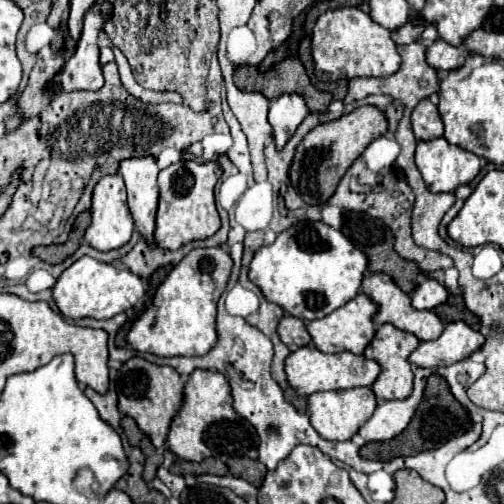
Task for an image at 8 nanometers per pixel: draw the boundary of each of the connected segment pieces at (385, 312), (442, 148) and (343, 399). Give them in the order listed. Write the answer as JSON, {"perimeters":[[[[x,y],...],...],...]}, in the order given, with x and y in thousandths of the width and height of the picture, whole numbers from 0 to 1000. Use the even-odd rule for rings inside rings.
{"perimeters":[[[[726,542],[722,546],[722,562],[718,562],[718,581],[726,589],[734,589],[746,605],[750,605],[750,621],[742,625],[742,641],[746,645],[762,645],[762,641],[778,641],[782,649],[798,653],[798,657],[810,657],[810,661],[821,661],[833,677],[857,677],[857,673],[869,673],[881,657],[881,645],[877,637],[869,633],[869,625],[861,617],[829,617],[817,609],[817,597],[813,597],[813,585],[806,585],[794,569],[786,569],[786,562],[754,542]]],[[[881,272],[825,292],[825,327],[857,383],[901,383],[909,367],[929,367],[956,335],[948,308],[885,288]]],[[[706,768],[690,776],[639,776],[611,788],[615,839],[639,871],[651,875],[690,875],[702,859],[738,827],[746,812],[746,784],[734,768]]]]}

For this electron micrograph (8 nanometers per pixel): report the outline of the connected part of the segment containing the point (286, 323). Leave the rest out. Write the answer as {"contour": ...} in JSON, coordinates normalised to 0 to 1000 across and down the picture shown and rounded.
{"contour":[[[567,625],[556,645],[552,645],[552,665],[563,681],[571,681],[571,692],[575,696],[587,696],[595,688],[607,688],[619,681],[619,669],[615,661],[607,657],[607,645],[599,633],[587,633],[587,629],[575,629]]]}

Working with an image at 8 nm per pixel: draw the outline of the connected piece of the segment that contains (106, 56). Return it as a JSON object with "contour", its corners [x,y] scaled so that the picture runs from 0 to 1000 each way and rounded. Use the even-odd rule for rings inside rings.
{"contour":[[[206,73],[206,77],[198,81],[198,125],[202,125],[202,129],[226,121],[226,105],[222,105],[222,93],[218,93],[218,89],[222,89],[222,85],[218,85],[214,73]]]}

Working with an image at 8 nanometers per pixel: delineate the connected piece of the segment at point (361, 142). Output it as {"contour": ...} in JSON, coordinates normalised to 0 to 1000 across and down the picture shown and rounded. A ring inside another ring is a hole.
{"contour":[[[722,208],[667,240],[627,252],[627,260],[615,260],[603,272],[603,284],[595,284],[595,292],[587,296],[575,331],[575,359],[583,375],[599,387],[603,403],[623,411],[643,407],[663,387],[679,347],[694,335],[694,327],[722,304],[722,296],[742,276],[762,268],[766,256],[770,256],[766,228],[742,208]]]}

